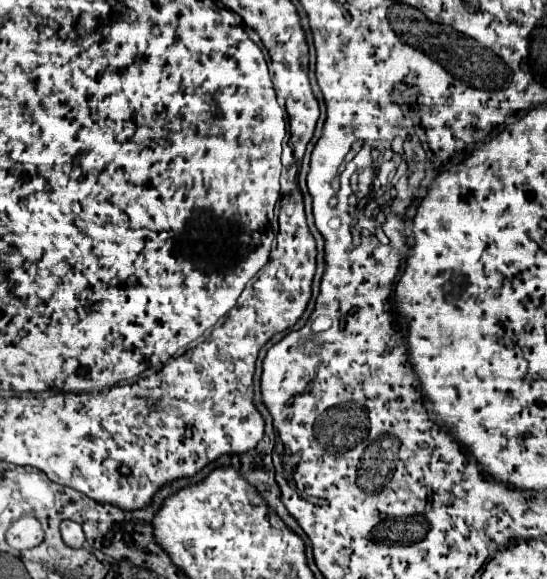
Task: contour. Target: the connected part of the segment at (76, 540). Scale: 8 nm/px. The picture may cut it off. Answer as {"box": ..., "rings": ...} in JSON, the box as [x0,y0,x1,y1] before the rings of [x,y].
{"box":[61,520,85,548],"rings":[[[63,520],[61,522],[61,536],[63,536],[65,544],[69,544],[71,548],[81,548],[85,544],[83,528],[73,520]]]}

